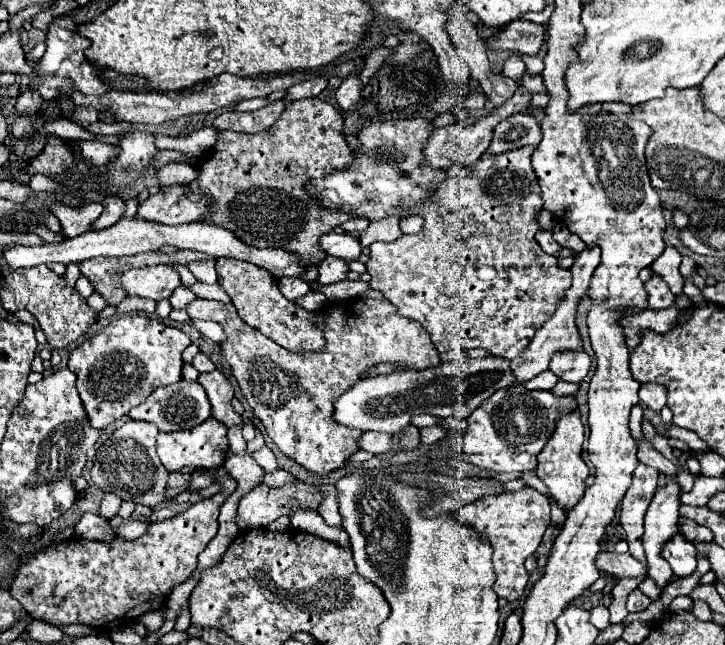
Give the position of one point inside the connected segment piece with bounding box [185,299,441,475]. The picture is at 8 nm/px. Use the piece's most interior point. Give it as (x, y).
(292, 393)

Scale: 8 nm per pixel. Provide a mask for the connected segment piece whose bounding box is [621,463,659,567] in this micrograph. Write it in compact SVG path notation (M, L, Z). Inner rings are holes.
M643 463L637 465L633 471L633 485L627 489L623 499L623 513L621 513L621 527L625 529L625 541L629 543L629 553L637 561L647 567L647 559L643 553L641 537L643 537L643 515L651 503L651 497L657 489L657 469L651 469Z

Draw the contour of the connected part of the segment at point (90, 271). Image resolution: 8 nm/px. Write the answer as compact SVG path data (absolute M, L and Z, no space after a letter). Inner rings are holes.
M175 251L175 253L139 253L125 257L95 257L81 263L81 273L90 280L95 291L101 293L109 305L118 305L124 296L121 275L131 267L147 267L147 265L187 265L191 261L213 259L211 255L199 251Z

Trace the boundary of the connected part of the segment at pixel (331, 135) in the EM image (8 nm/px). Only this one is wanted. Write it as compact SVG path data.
M303 99L289 103L275 125L267 131L249 135L249 133L235 133L235 131L221 131L219 141L209 153L209 157L201 163L197 181L189 183L191 191L205 191L207 197L213 201L213 217L205 219L207 223L217 223L229 231L235 231L241 241L255 247L281 247L299 253L301 257L327 257L321 251L319 237L329 233L333 227L341 225L349 217L339 211L327 211L317 205L315 199L307 197L305 183L309 179L325 177L331 169L347 169L353 153L343 139L343 117L341 113L321 101L321 99Z

